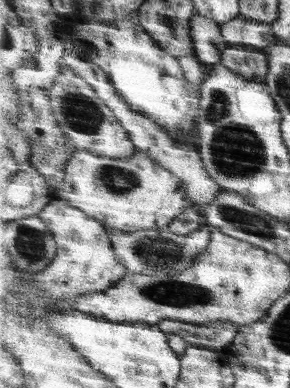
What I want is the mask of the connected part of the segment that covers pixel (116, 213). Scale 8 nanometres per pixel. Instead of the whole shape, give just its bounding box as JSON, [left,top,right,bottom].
[61,150,196,232]

